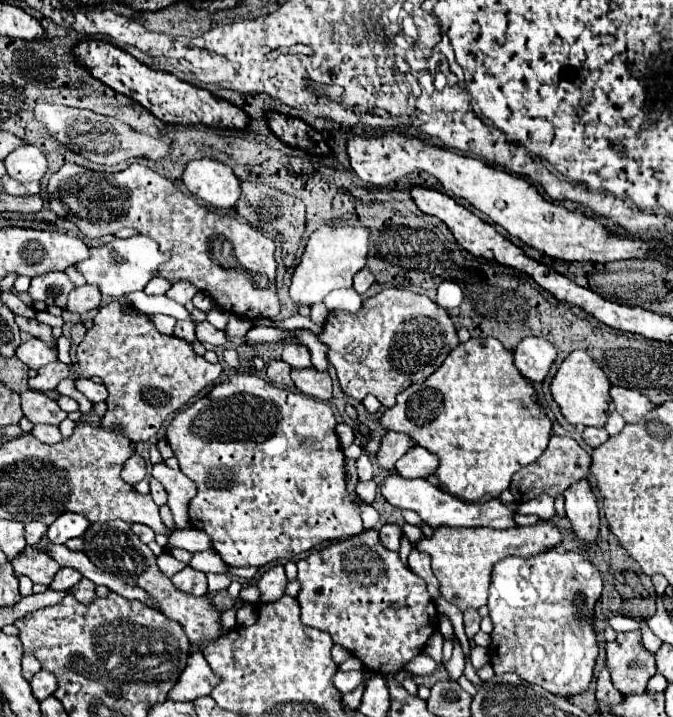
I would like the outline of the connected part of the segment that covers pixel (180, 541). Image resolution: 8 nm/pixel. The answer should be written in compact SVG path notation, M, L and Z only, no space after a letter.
M184 528L184 530L174 530L168 536L168 542L164 548L168 548L168 550L184 548L188 552L202 552L202 550L212 550L212 542L202 530Z

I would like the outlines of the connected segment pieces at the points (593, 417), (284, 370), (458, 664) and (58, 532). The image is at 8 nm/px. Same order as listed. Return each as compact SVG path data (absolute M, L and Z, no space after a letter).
M574 350L558 368L554 380L552 380L552 396L556 404L560 406L564 418L574 426L604 426L608 416L614 412L612 398L610 398L610 380L604 374L604 370L584 352Z
M272 360L268 364L268 378L278 384L278 386L284 386L284 388L292 388L294 382L290 378L290 366L284 364L282 360Z
M456 637L453 640L453 644L452 658L444 664L444 668L448 670L448 676L452 680L458 680L462 676L462 672L464 672L464 654L462 654L460 642Z
M66 512L64 516L58 516L56 522L48 528L48 538L54 544L64 544L70 538L80 538L84 534L84 516Z

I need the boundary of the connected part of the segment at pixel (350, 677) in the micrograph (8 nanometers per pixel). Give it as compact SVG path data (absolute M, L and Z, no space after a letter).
M356 670L356 672L336 672L334 674L334 686L342 692L342 694L348 694L348 692L352 692L356 686L360 686L360 682L362 682L362 672L360 670Z

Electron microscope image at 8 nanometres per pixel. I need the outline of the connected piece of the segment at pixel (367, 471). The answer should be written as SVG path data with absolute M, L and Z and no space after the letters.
M366 450L356 460L356 472L358 472L360 480L370 480L372 478L372 462L370 462L370 454Z

